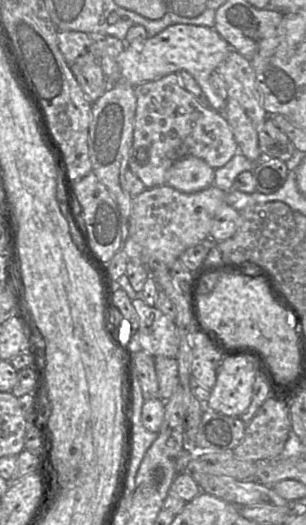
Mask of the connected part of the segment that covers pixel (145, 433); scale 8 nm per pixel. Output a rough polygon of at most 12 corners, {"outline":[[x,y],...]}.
{"outline":[[135,410],[133,451],[126,483],[132,494],[140,463],[157,438],[141,421]]}

